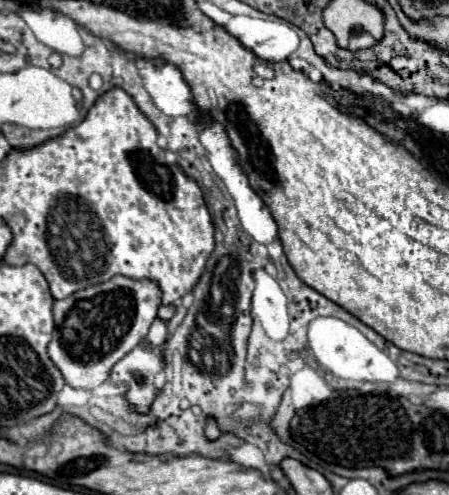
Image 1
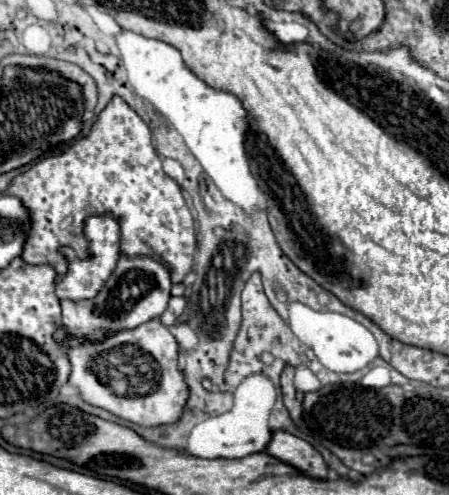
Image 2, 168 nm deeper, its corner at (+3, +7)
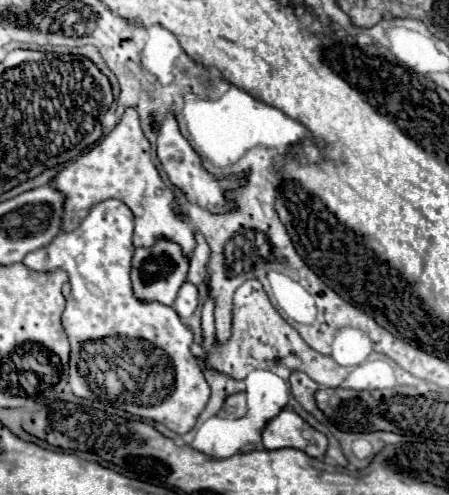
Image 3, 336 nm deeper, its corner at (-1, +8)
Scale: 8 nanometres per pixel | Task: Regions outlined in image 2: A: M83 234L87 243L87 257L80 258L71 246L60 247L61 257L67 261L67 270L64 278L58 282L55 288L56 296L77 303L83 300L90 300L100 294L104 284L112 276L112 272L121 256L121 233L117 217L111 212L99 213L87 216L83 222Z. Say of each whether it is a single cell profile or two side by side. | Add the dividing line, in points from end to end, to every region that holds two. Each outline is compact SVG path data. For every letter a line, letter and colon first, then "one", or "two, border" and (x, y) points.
A: one

